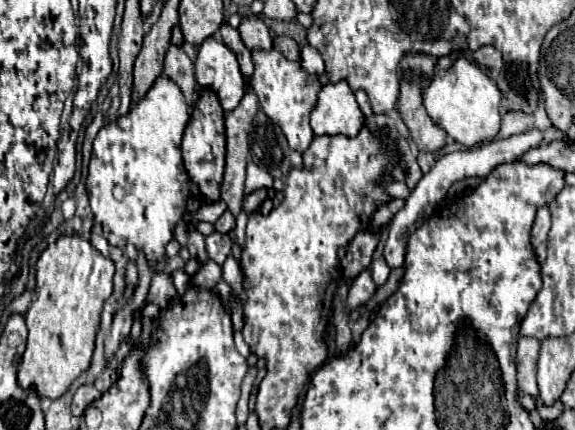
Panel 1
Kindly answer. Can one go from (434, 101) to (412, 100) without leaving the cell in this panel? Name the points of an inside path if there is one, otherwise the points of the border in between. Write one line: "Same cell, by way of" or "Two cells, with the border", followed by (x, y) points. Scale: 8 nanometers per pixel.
Two cells, with the border (437, 71), (431, 84), (424, 88), (423, 101), (431, 121), (441, 127), (449, 139)

